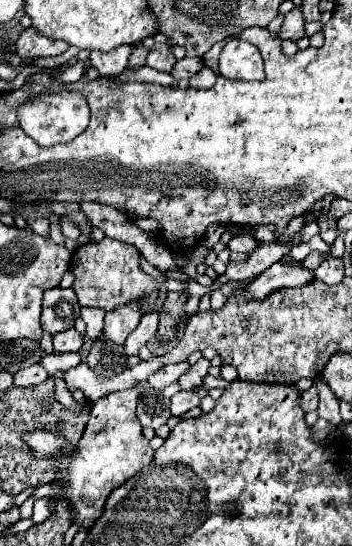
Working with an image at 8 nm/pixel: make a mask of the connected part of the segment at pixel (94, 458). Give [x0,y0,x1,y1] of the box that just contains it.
[55,388,153,530]

